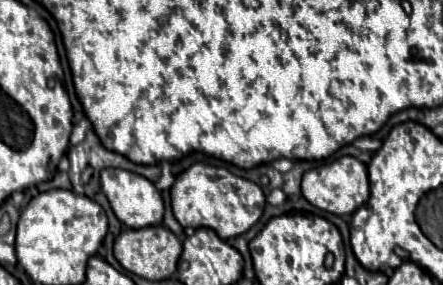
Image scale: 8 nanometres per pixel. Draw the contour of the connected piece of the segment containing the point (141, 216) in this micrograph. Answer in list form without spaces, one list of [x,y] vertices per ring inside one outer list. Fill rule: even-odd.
[[[109,167],[109,169],[101,171],[101,189],[107,195],[107,199],[111,203],[111,209],[115,211],[117,219],[123,225],[127,225],[131,229],[141,229],[141,227],[161,223],[161,219],[163,219],[163,199],[149,179],[145,179],[137,173],[125,171],[125,169]]]

